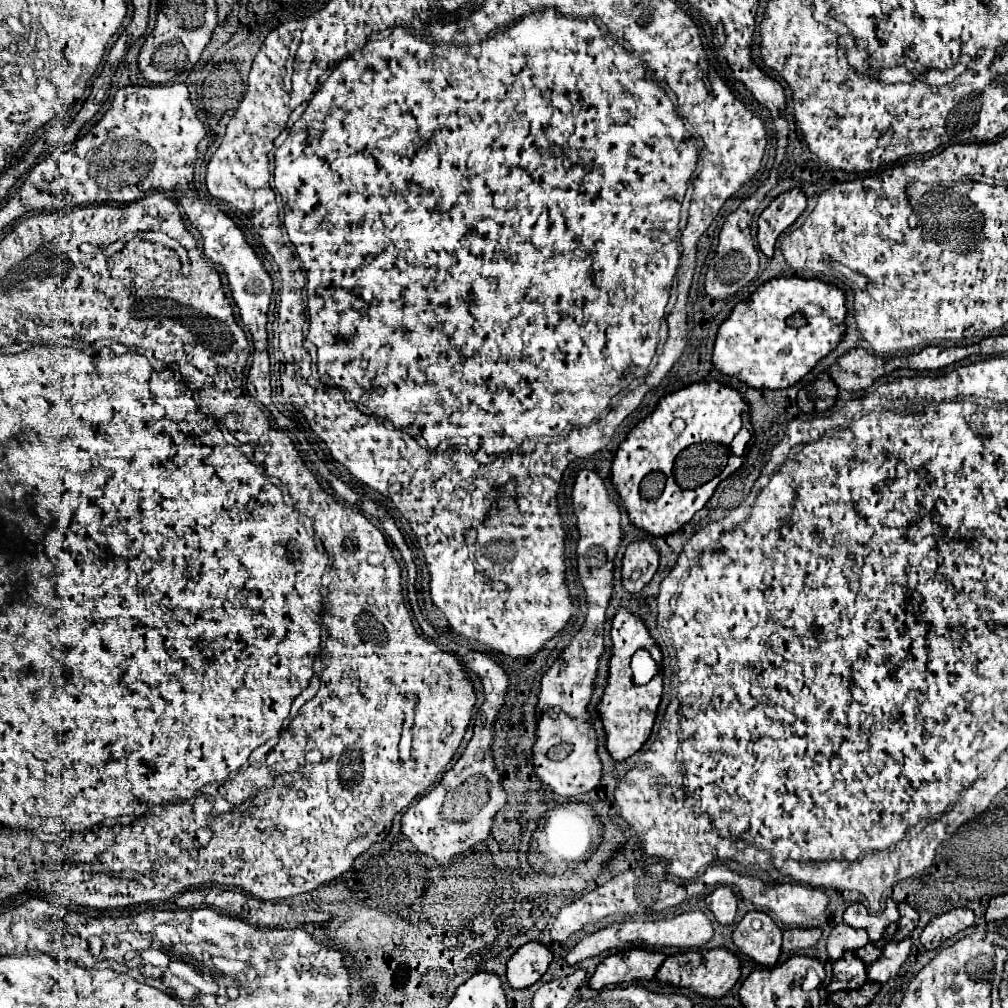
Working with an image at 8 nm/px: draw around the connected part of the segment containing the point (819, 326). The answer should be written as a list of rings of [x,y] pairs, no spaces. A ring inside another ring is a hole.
[[[775,277],[763,283],[751,299],[751,305],[737,303],[731,315],[721,323],[713,347],[713,365],[725,377],[737,377],[753,389],[787,389],[795,385],[815,363],[825,357],[845,333],[845,295],[835,285],[801,277]],[[799,313],[805,317],[803,327],[789,327],[787,319]]]

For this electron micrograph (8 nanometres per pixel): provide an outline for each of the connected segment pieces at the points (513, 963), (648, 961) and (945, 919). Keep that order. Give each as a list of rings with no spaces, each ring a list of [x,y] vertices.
[[[525,943],[507,963],[507,979],[513,989],[525,989],[541,979],[551,961],[551,951],[541,943]]]
[[[631,949],[605,957],[595,973],[589,979],[591,989],[605,989],[609,985],[623,985],[629,981],[649,981],[655,979],[661,963],[665,961],[663,953],[651,953],[643,949]]]
[[[951,909],[927,923],[919,941],[925,949],[937,949],[943,941],[951,939],[955,933],[973,925],[973,913],[969,909]]]

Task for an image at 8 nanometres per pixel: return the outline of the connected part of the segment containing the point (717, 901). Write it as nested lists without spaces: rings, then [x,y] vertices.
[[[717,887],[711,895],[705,897],[707,909],[723,925],[731,925],[737,915],[737,899],[729,887]]]

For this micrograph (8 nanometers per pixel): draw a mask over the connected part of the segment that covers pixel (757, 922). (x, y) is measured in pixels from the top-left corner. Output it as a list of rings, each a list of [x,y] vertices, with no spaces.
[[[749,911],[733,931],[733,943],[753,961],[773,967],[781,953],[781,929],[761,911]]]

